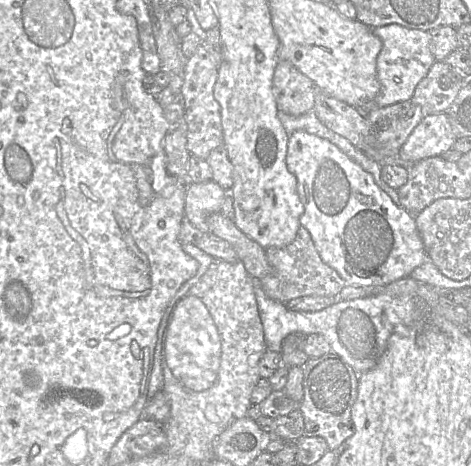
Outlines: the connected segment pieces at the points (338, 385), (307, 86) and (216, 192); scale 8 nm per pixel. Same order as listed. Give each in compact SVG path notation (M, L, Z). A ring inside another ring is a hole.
M331 352L319 357L309 358L303 366L303 399L298 405L305 424L305 434L319 436L326 440L329 450L336 450L354 434L351 409L357 398L359 375L339 355Z
M279 60L273 90L278 110L300 116L314 109L316 85L289 61Z
M213 180L189 183L185 194L185 216L201 233L209 233L207 217L221 212L228 192Z

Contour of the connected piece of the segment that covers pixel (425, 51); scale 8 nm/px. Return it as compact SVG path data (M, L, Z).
M394 23L372 28L372 31L381 40L382 48L376 59L380 89L369 108L382 108L410 100L417 84L427 75L436 61L430 51L429 31L410 29Z

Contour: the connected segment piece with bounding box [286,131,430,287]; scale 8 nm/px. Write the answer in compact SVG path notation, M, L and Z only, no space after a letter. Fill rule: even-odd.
M305 131L294 132L289 136L288 140L286 166L297 179L297 192L304 206L304 212L300 217L300 224L310 233L315 248L323 262L339 274L344 280L345 286L384 287L391 282L408 277L414 269L422 265L427 259L430 259L418 232L415 216L405 210L401 205L396 205L391 198L379 188L369 172L365 171L330 141Z

